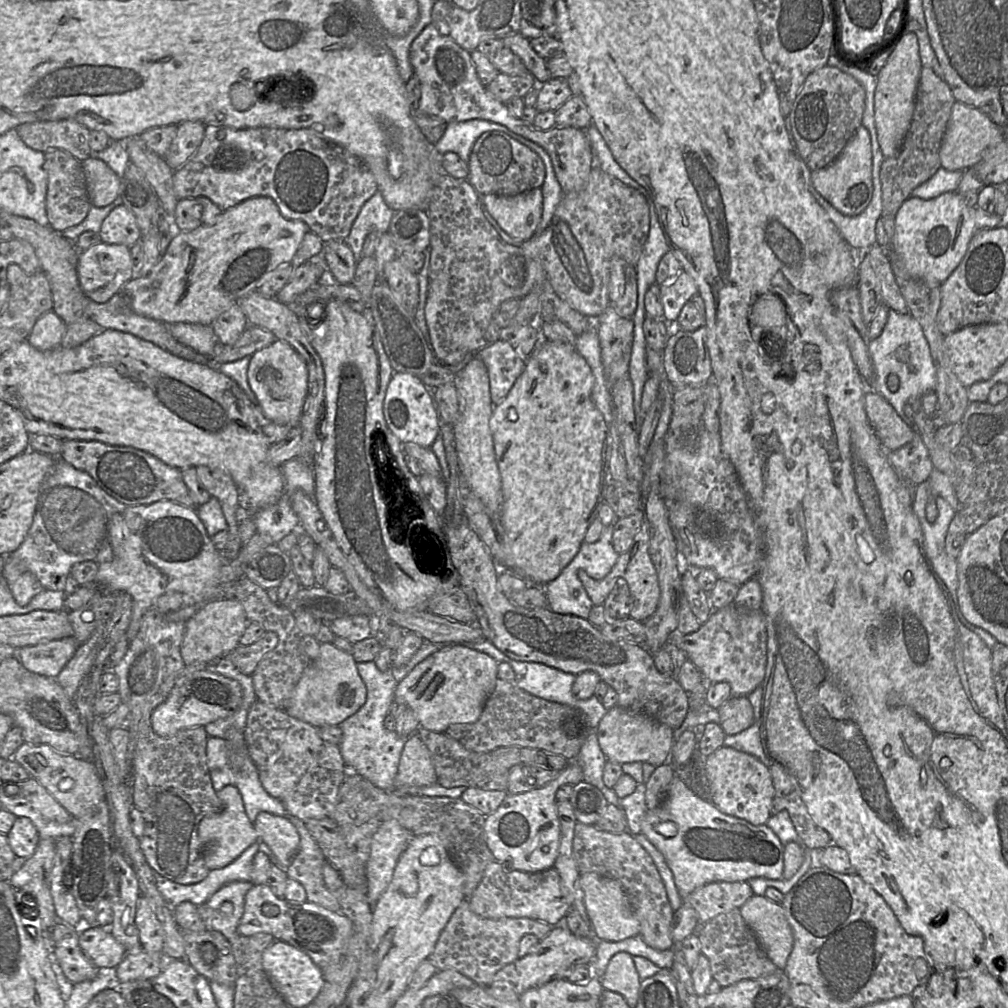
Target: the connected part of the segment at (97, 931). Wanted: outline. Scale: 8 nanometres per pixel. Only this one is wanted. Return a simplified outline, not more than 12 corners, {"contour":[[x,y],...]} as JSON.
{"contour":[[101,926],[82,929],[79,946],[99,969],[116,968],[126,949]]}

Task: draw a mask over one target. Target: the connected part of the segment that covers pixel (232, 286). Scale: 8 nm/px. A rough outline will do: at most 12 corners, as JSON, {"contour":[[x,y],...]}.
{"contour":[[256,196],[174,232],[120,292],[212,325],[295,257],[302,221]]}

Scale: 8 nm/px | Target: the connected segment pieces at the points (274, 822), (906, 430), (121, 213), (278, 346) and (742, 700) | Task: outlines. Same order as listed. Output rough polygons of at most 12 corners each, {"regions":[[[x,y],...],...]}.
{"regions":[[[265,811],[256,816],[259,840],[286,869],[300,844],[296,827]],[[866,391],[864,409],[886,451],[914,438],[879,393]],[[122,203],[106,216],[101,242],[129,248],[142,237]],[[277,339],[251,355],[247,378],[266,418],[297,426],[308,370]],[[731,696],[717,711],[725,735],[754,724],[746,696]]]}

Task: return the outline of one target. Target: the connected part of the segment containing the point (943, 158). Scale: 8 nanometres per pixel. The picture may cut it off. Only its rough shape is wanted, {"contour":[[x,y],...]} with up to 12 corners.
{"contour":[[955,101],[940,146],[948,171],[973,168],[1005,135]]}

